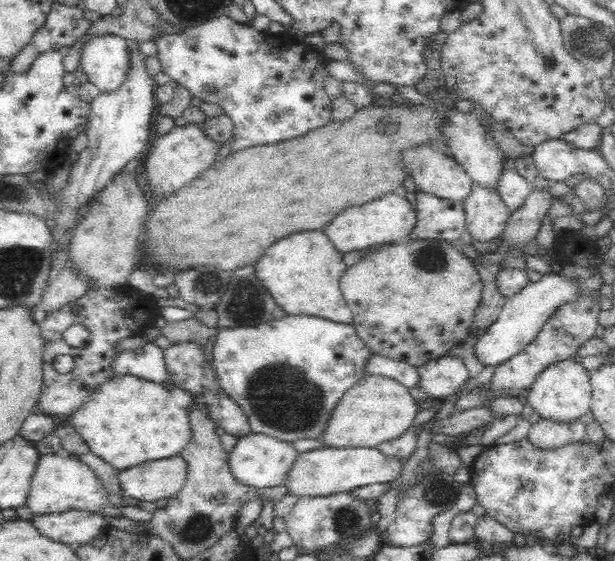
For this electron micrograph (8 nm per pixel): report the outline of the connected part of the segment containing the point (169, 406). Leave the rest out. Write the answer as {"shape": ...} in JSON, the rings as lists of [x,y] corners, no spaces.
{"shape":[[[114,375],[88,396],[84,404],[72,414],[71,424],[88,443],[89,450],[106,460],[118,471],[152,460],[179,455],[192,438],[189,408],[180,408],[170,393],[171,386],[152,382],[134,375]]]}

